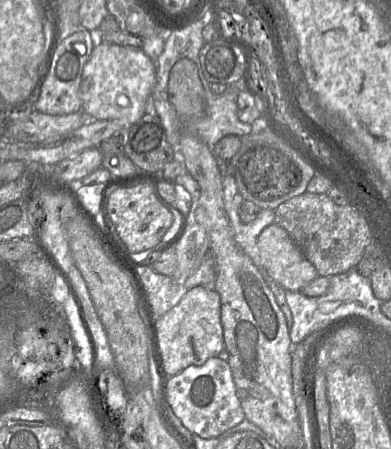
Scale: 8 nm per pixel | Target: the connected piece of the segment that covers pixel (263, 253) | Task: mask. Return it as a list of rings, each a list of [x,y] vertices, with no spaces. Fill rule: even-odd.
[[[272,223],[257,238],[262,264],[285,290],[300,291],[319,274],[288,232]]]

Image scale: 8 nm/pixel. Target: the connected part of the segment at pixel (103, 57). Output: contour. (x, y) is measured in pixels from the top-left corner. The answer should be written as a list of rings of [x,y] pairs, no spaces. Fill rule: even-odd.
[[[98,41],[83,68],[79,97],[90,120],[136,123],[145,113],[146,100],[156,83],[156,62],[142,48]]]

